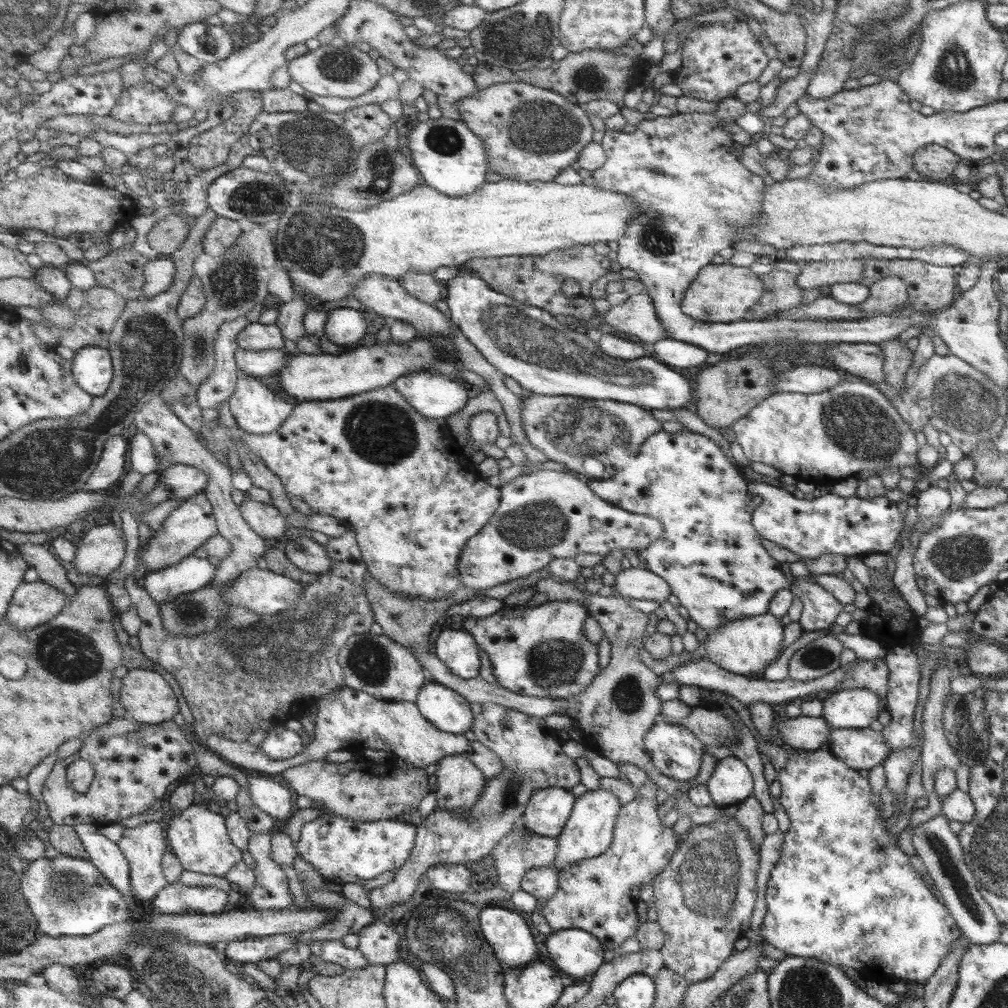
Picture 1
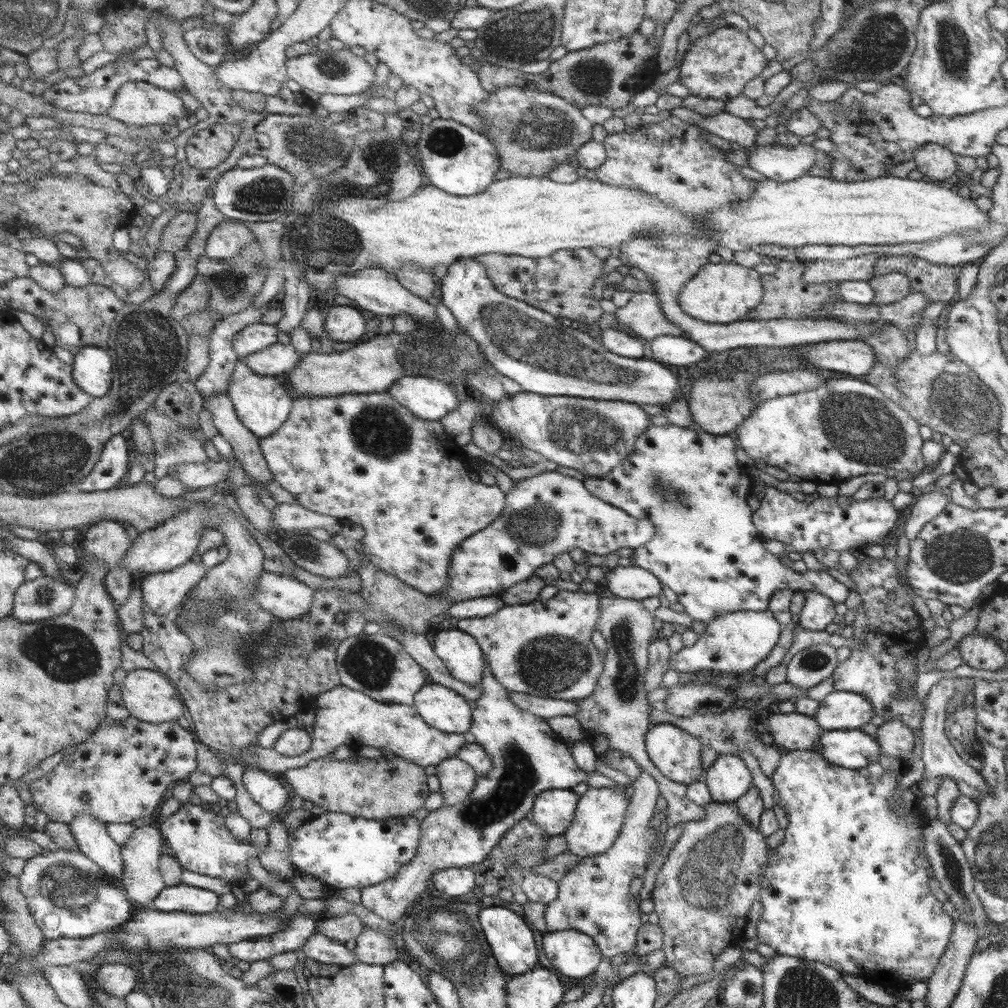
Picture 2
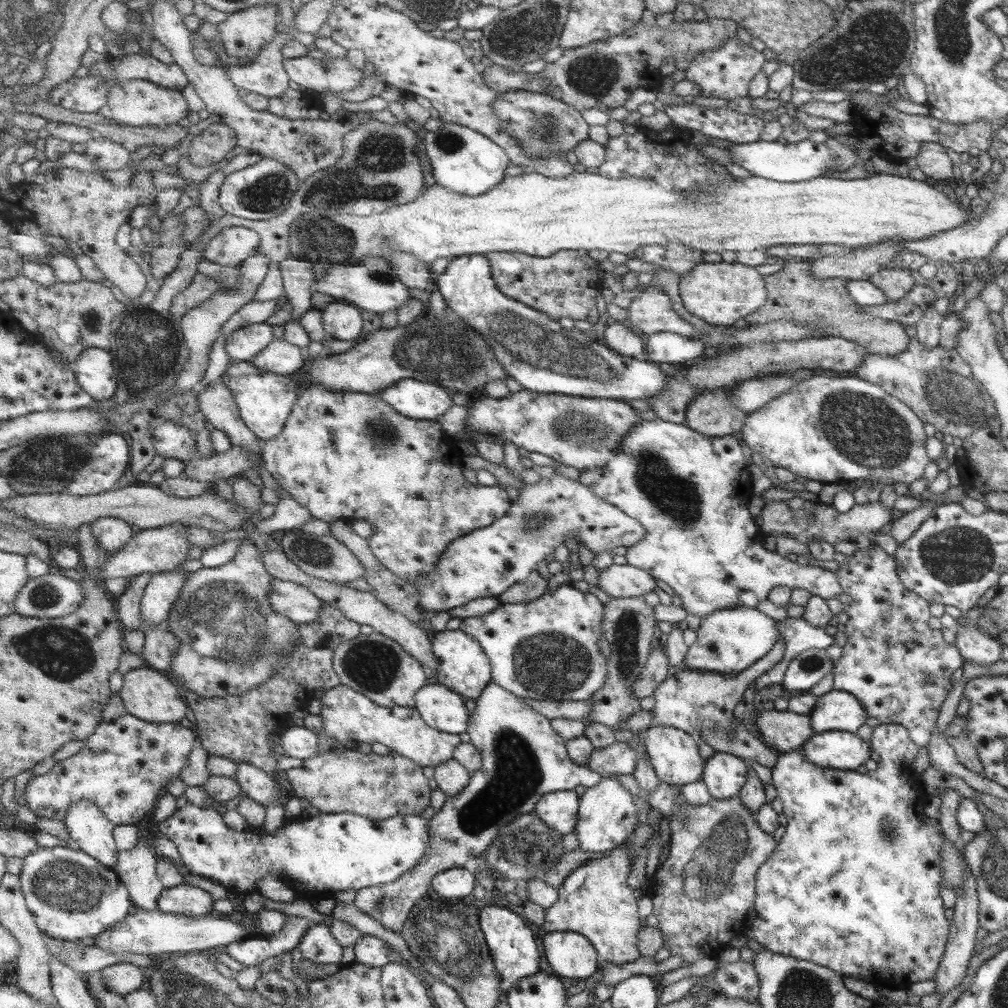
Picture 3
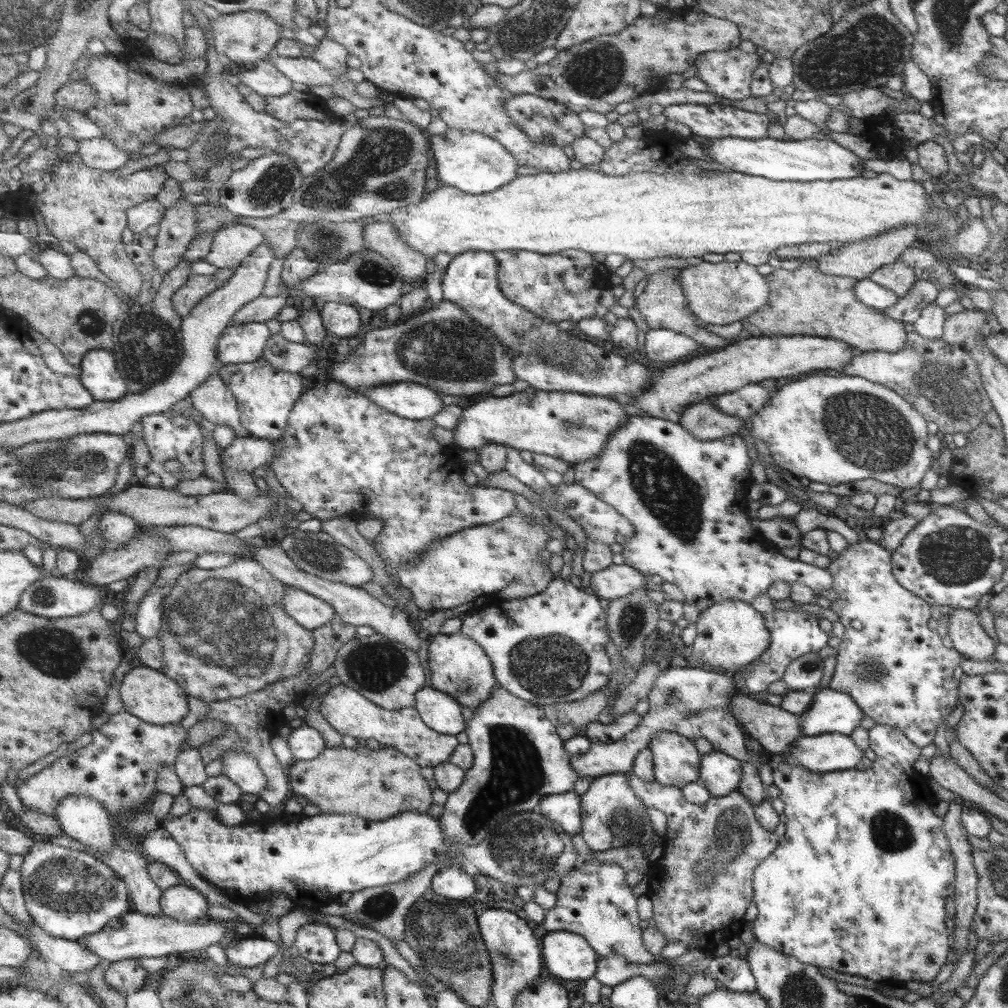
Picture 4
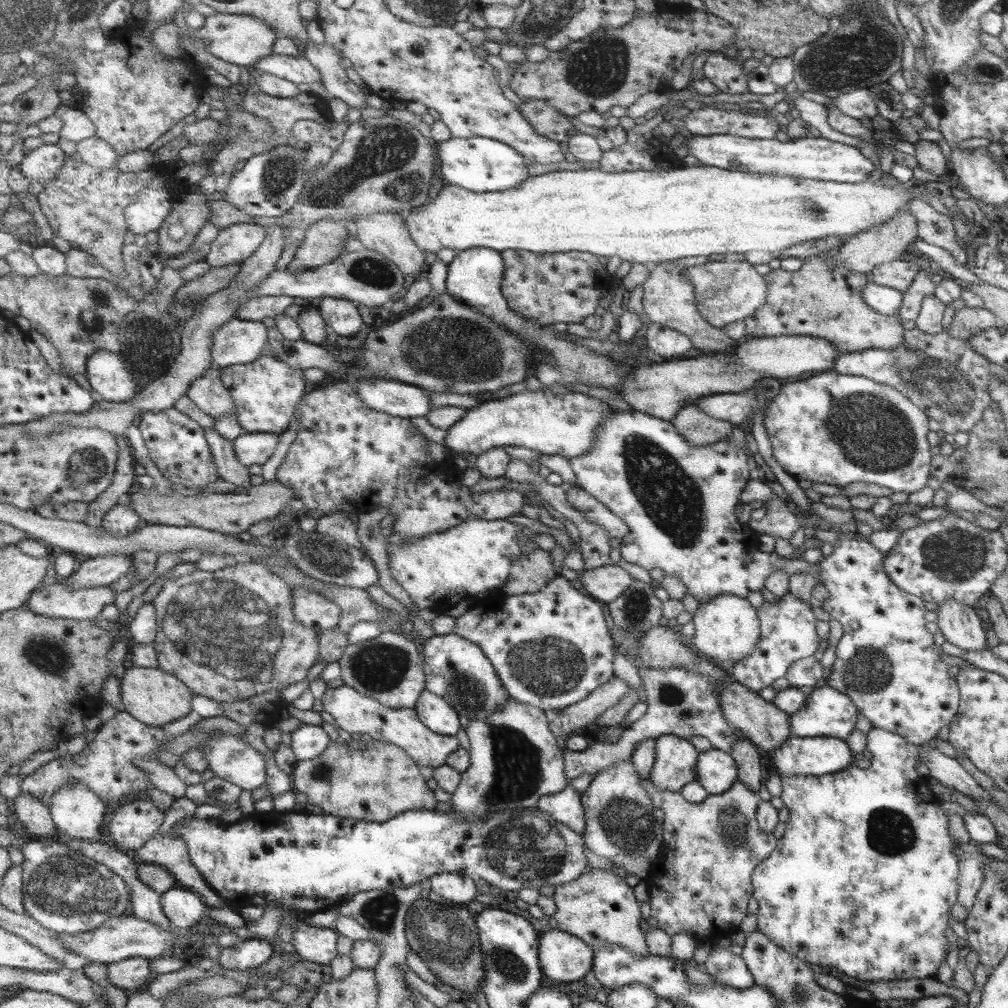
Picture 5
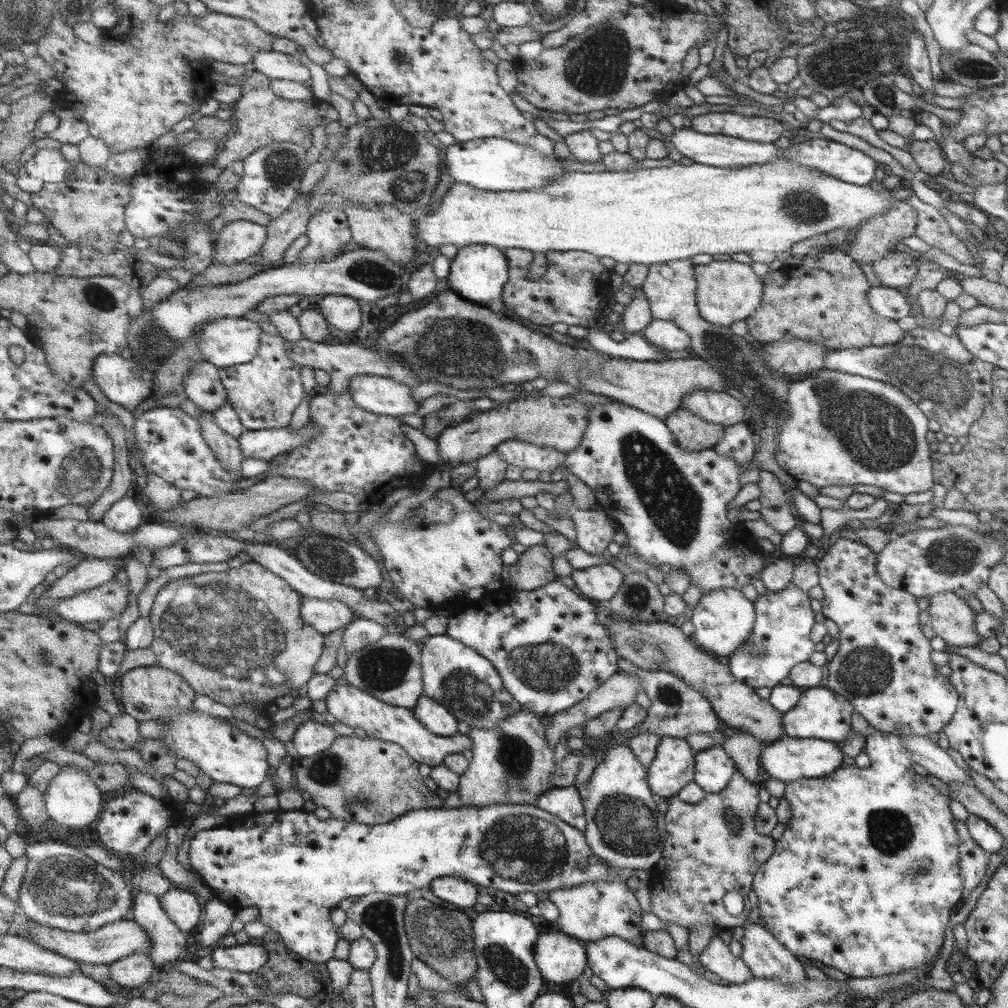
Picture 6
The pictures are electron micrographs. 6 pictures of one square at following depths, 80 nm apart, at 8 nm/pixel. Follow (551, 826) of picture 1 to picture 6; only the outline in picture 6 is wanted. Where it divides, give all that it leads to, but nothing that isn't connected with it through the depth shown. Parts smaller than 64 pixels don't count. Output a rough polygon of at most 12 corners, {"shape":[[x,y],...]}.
{"shape":[[576,786],[550,789],[536,804],[588,829],[584,803]]}

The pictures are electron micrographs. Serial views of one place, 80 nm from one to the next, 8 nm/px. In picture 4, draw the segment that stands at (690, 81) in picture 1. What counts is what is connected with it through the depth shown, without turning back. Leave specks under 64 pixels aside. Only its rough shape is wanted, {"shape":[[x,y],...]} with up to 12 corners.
{"shape":[[731,48],[695,61],[711,93],[751,96],[756,53]]}

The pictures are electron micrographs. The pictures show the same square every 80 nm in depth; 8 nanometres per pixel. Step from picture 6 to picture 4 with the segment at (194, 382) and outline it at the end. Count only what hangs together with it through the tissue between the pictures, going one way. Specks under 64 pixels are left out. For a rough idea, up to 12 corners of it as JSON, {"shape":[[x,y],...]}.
{"shape":[[217,372],[191,398],[216,426],[228,424],[242,425],[234,392]]}

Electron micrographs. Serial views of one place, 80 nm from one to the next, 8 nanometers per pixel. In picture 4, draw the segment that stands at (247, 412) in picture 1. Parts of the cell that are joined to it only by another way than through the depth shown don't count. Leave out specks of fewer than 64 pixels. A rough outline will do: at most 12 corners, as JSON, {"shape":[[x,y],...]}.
{"shape":[[266,358],[222,366],[242,425],[278,441],[306,390]]}

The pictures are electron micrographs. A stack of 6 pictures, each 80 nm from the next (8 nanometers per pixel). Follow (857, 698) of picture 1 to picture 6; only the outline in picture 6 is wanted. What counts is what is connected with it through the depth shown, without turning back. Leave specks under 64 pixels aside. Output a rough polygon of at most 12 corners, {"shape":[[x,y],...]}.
{"shape":[[827,687],[802,691],[784,734],[840,743],[854,705]]}

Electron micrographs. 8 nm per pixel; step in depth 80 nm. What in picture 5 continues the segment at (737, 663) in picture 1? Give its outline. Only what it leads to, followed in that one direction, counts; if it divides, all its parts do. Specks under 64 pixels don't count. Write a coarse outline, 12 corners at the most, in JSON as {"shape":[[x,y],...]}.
{"shape":[[722,593],[692,620],[697,654],[732,662],[762,638],[748,598]]}

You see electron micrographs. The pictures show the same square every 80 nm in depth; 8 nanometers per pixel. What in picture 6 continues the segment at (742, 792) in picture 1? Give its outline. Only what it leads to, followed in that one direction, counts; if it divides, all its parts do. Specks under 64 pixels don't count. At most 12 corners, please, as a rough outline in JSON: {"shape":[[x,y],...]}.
{"shape":[[722,746],[696,752],[694,782],[707,793],[729,784],[736,763]]}

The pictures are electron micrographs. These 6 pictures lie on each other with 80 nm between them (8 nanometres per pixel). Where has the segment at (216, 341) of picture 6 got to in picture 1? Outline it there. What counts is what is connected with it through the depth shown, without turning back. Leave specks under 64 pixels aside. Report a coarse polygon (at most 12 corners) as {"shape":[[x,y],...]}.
{"shape":[[250,323],[239,334],[248,351],[284,350],[279,323]]}

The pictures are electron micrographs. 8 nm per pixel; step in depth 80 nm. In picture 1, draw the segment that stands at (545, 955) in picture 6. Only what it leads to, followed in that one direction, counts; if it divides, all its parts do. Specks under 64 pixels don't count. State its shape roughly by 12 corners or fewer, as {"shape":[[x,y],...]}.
{"shape":[[570,929],[548,936],[559,969],[584,980],[603,966],[596,935]]}

